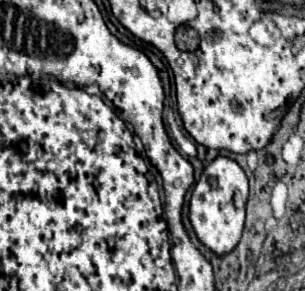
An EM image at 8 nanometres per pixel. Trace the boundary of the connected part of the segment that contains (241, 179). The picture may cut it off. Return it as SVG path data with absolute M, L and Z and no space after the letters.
M218 156L216 160L212 160L204 168L200 180L194 184L188 218L198 240L216 256L230 254L240 242L244 228L246 198L248 198L248 178L232 158Z

